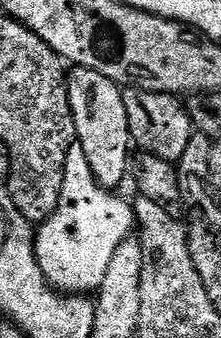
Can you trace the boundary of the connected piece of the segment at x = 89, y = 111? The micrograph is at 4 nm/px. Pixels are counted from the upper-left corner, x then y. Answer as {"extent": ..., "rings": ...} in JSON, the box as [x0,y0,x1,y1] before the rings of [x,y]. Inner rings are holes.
{"extent":[67,65,133,190],"rings":[[[77,65],[67,73],[67,94],[75,120],[77,143],[85,151],[85,159],[89,159],[89,167],[97,183],[102,189],[118,190],[123,176],[128,176],[129,158],[132,156],[131,149],[133,150],[129,115],[125,115],[123,89],[113,83],[113,79],[105,79],[101,71]]]}

